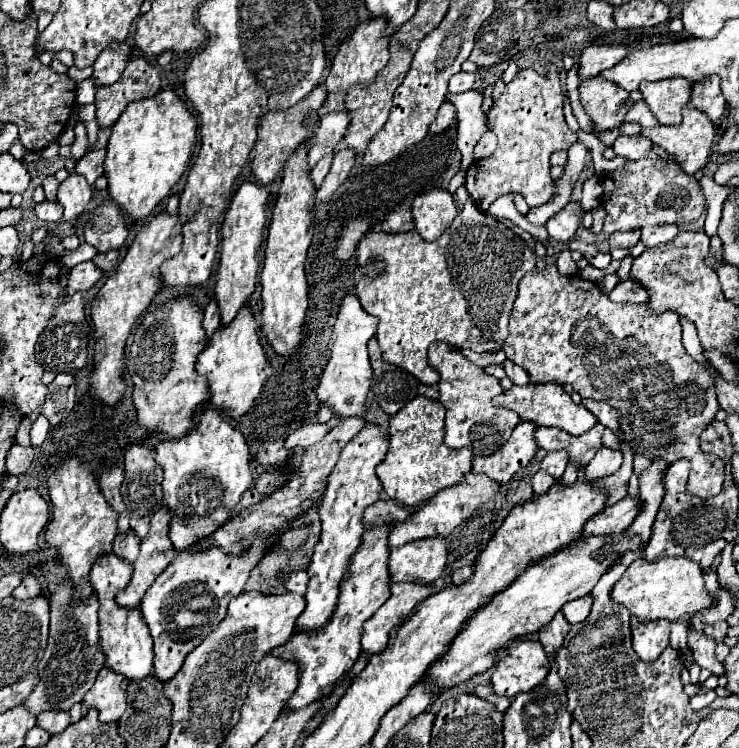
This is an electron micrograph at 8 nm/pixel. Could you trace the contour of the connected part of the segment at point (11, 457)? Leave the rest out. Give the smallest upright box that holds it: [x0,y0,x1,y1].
[7,443,35,475]

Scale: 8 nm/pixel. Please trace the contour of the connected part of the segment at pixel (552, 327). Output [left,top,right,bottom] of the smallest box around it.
[503,265,719,463]

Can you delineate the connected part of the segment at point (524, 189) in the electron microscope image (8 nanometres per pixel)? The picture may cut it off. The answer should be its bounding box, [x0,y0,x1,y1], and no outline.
[465,63,577,211]

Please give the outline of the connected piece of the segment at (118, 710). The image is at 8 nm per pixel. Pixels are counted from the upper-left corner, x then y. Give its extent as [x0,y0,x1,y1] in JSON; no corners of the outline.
[83,667,127,723]

